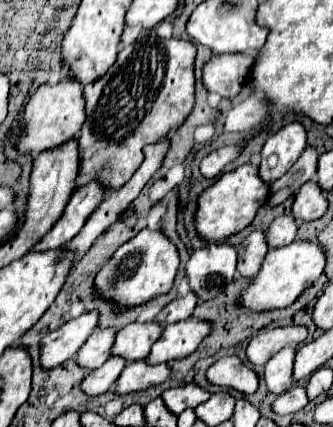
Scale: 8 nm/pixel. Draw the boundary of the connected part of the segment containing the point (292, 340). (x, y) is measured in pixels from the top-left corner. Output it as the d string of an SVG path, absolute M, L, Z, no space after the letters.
M284 326L284 328L266 328L258 332L248 348L246 356L254 366L264 366L278 350L284 346L298 346L308 338L308 328L306 326Z

